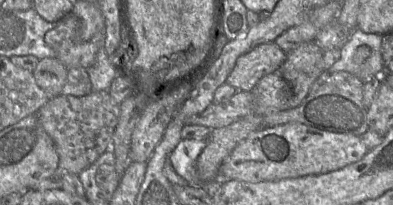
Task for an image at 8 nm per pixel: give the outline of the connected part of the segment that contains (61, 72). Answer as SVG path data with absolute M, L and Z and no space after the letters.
M56 58L39 60L33 70L37 85L45 91L49 98L61 95L67 80L68 69Z

